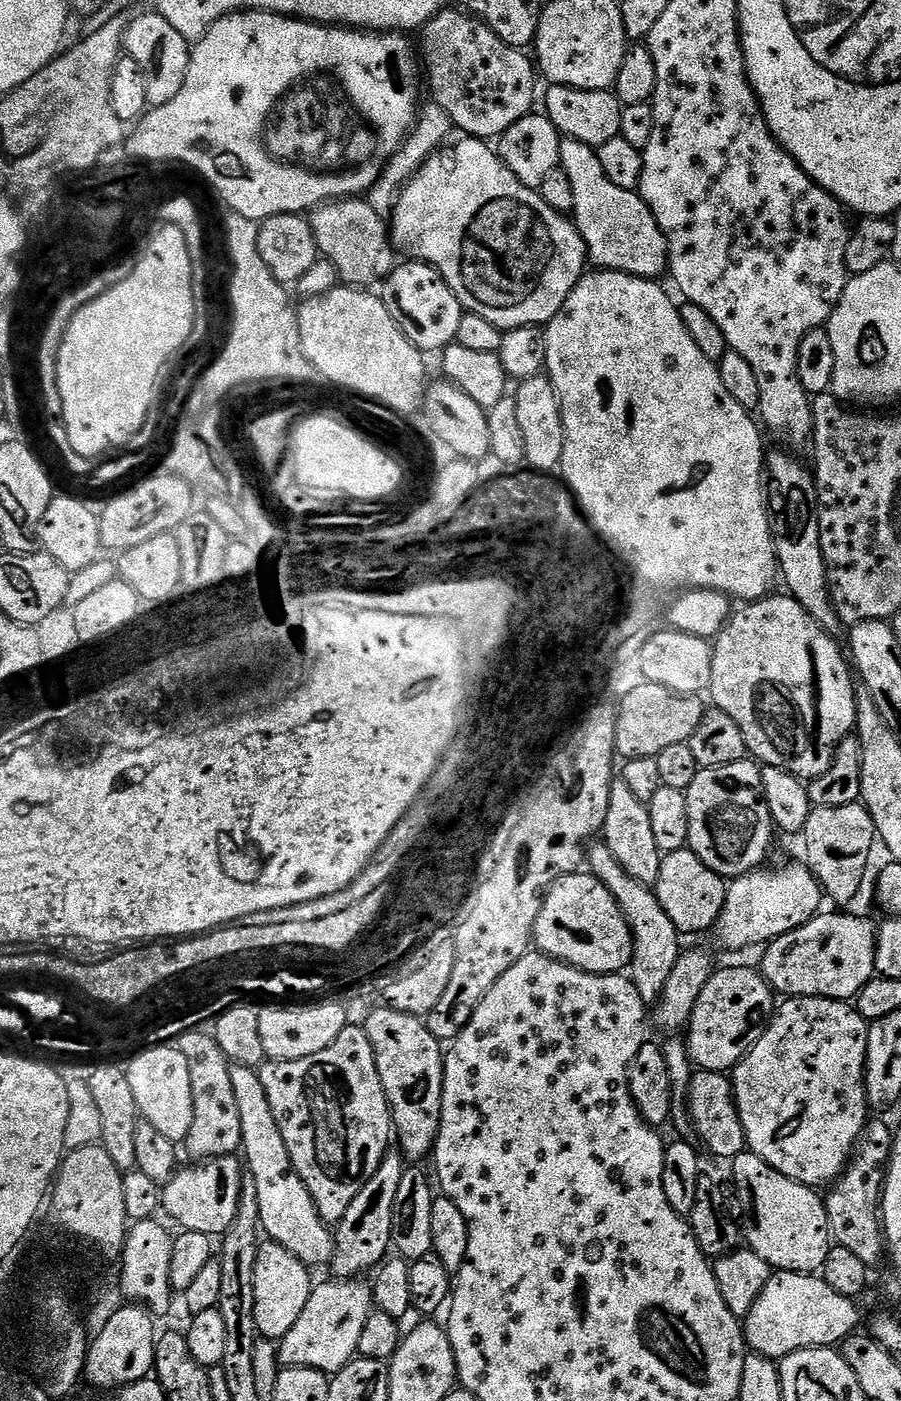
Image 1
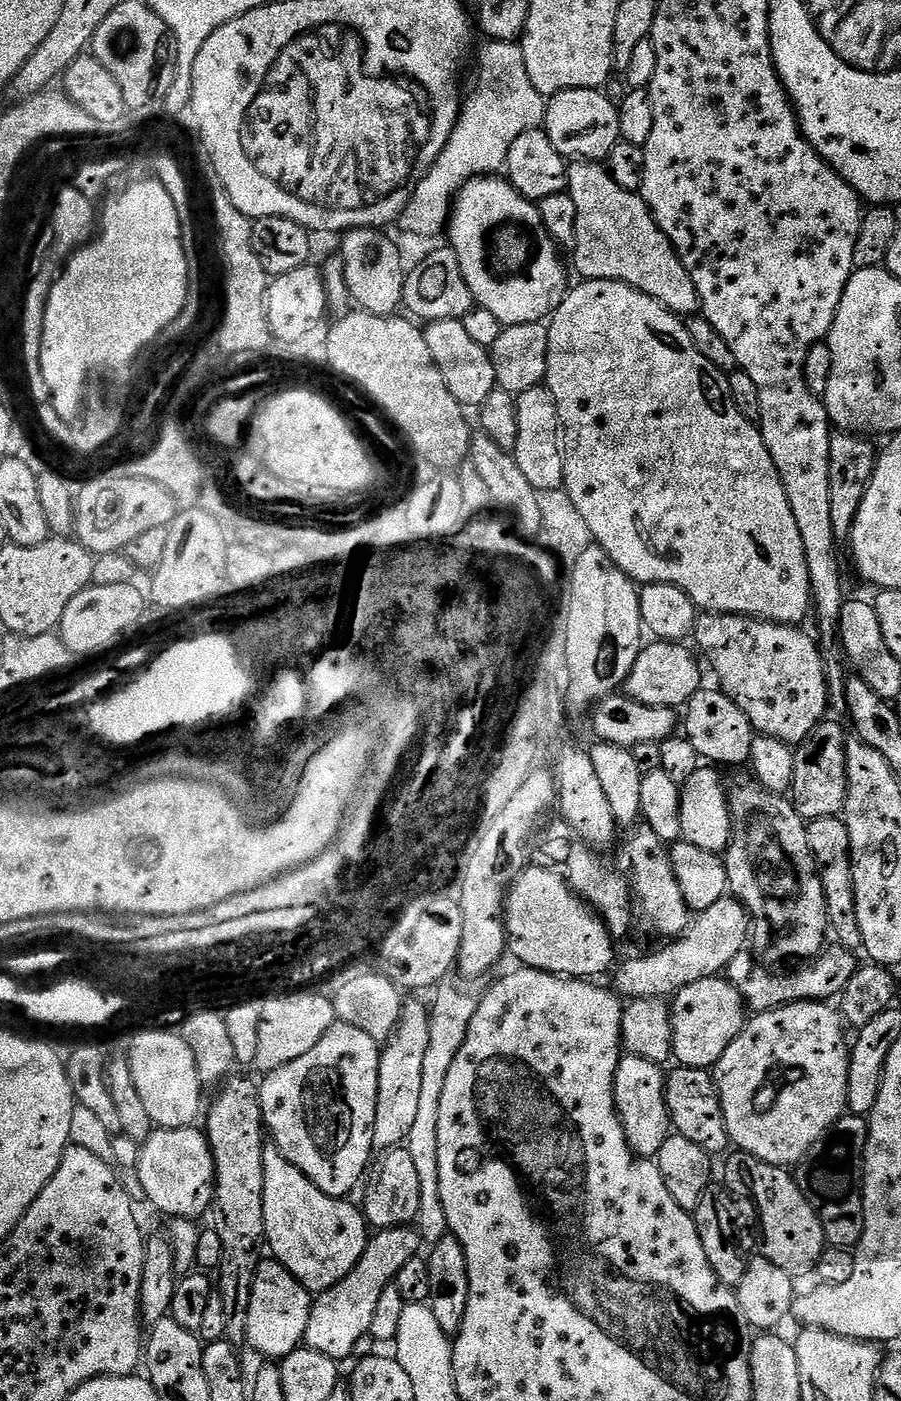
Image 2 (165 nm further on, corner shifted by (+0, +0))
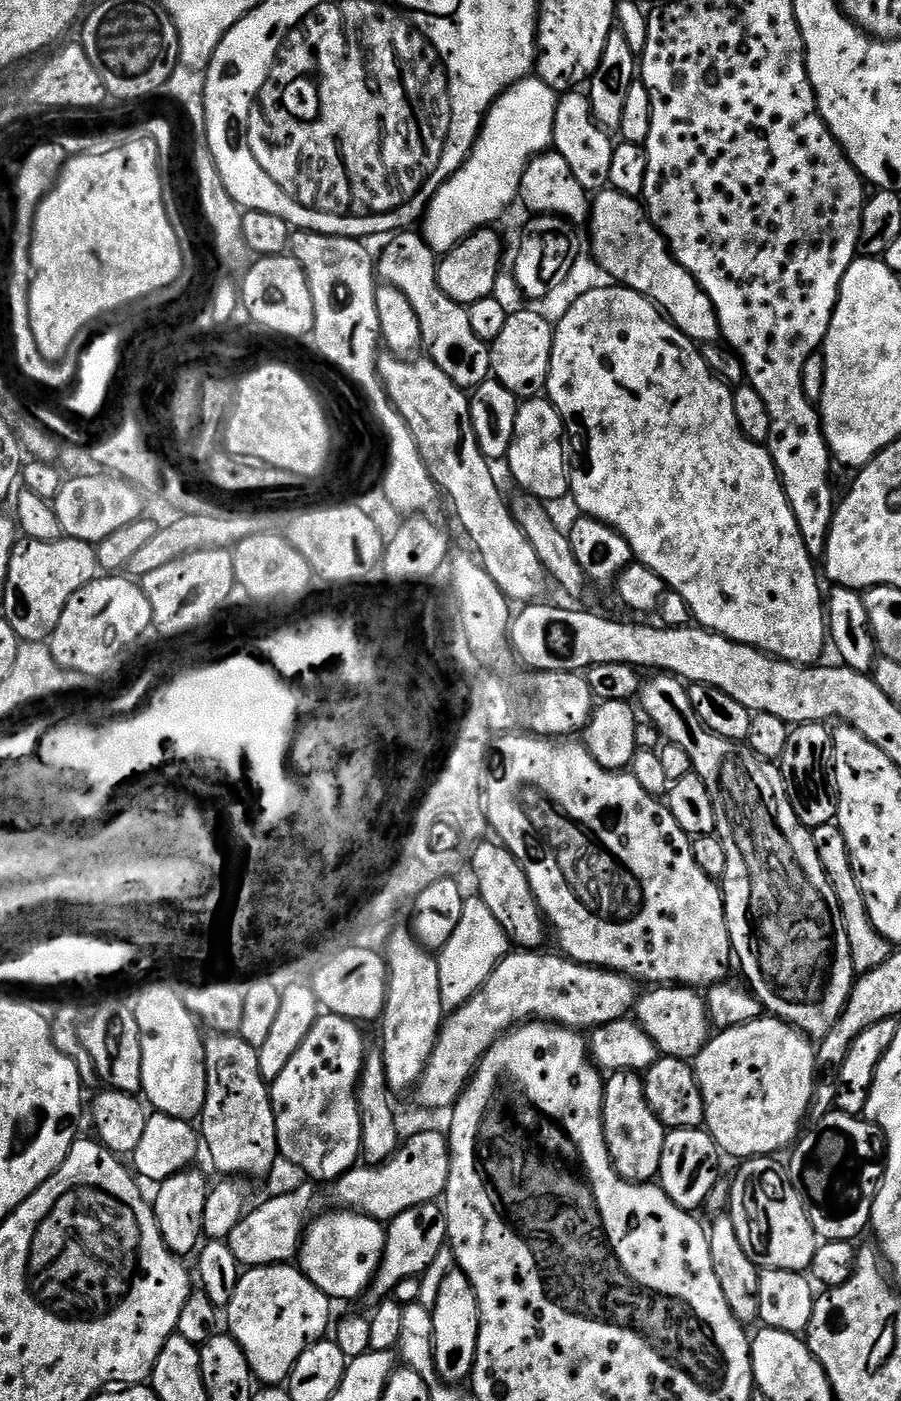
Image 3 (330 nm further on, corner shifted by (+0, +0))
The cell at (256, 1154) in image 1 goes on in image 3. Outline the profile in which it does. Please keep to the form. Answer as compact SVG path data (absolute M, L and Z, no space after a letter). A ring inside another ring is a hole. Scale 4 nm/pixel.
M336 1211L340 1212L317 1215L305 1227L304 1238L300 1241L298 1267L329 1299L339 1302L352 1300L367 1291L384 1257L386 1228L381 1221L373 1220L363 1212Z

